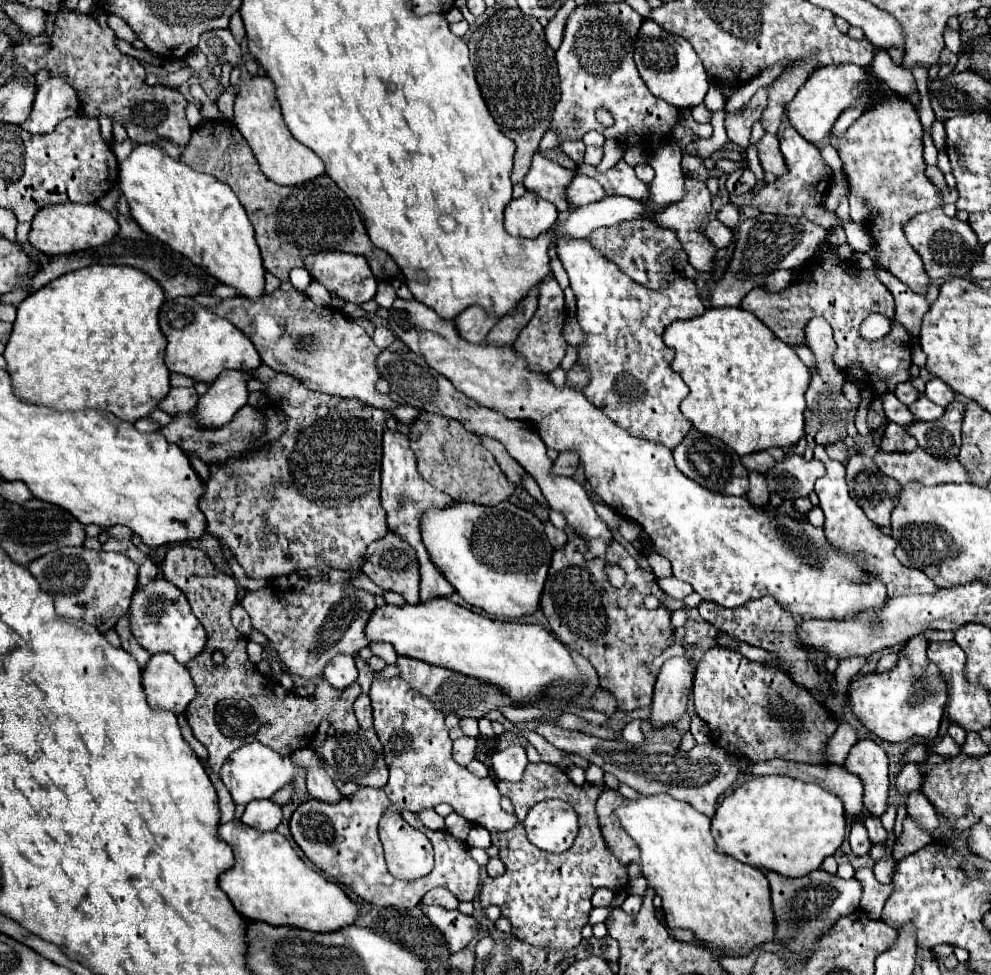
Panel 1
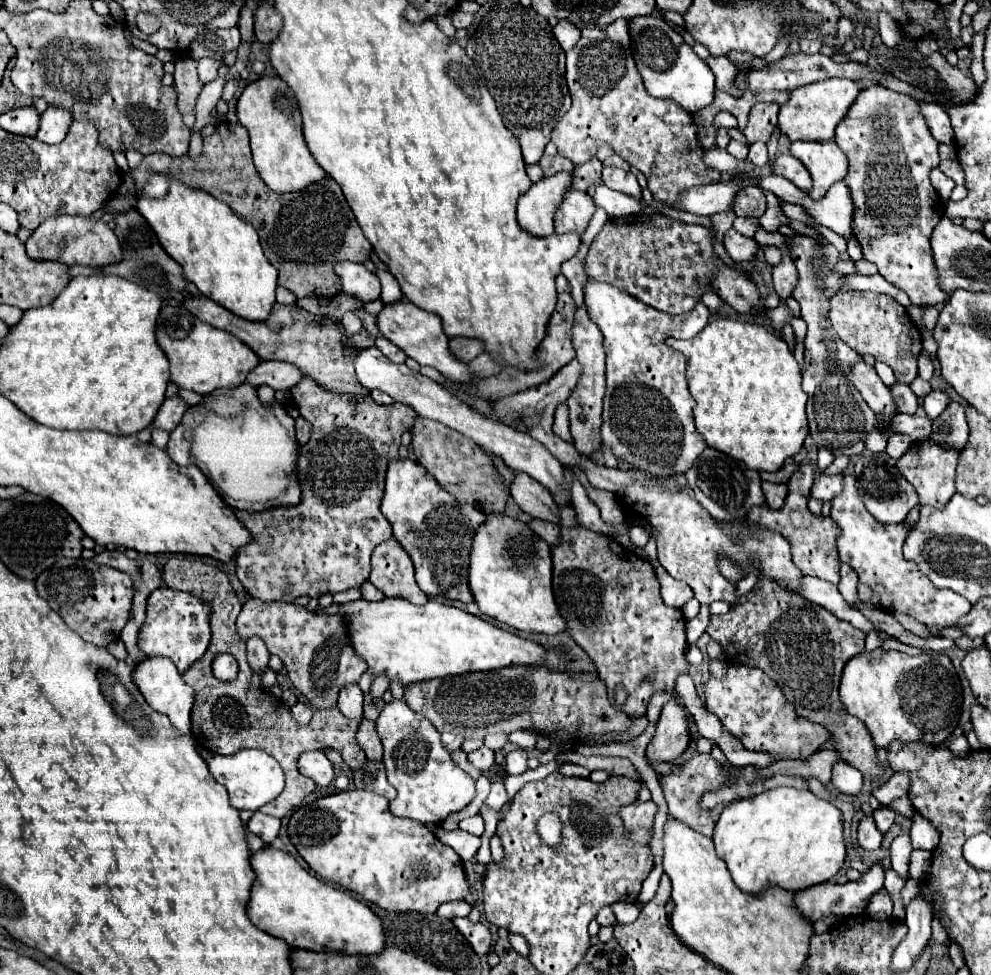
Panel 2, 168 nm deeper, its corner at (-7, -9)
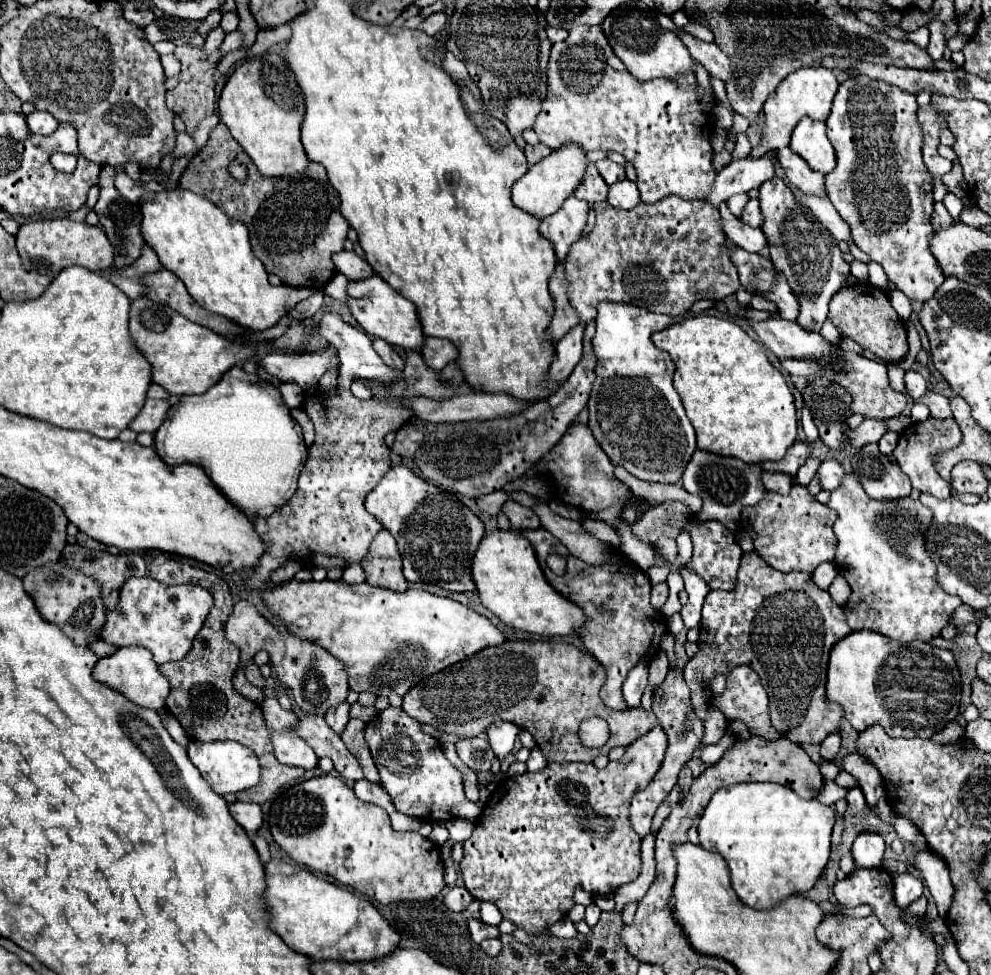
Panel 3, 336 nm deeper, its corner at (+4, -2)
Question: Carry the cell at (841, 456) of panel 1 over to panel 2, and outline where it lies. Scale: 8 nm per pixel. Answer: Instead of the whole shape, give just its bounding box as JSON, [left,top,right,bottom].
[824,455,848,475]

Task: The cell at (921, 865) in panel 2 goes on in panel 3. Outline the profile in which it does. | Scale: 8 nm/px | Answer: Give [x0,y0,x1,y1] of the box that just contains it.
[911,850,953,918]

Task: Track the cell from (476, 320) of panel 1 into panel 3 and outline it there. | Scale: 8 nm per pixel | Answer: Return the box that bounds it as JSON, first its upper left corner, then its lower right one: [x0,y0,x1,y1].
[423,338,459,370]

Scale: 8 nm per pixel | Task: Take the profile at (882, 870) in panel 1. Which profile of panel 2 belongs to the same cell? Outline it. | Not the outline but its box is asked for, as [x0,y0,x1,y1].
[866,889,892,919]

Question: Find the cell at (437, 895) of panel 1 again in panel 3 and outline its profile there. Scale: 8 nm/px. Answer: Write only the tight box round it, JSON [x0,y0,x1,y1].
[443,886,473,912]

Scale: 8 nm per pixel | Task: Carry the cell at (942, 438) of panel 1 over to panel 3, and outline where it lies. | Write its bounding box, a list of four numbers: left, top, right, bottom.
[925,392,951,418]

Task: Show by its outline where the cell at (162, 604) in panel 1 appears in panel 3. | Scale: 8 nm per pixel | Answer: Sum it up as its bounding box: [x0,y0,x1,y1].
[101,576,213,664]

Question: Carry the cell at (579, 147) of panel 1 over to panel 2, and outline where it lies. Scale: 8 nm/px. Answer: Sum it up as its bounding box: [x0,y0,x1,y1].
[572,157,602,191]

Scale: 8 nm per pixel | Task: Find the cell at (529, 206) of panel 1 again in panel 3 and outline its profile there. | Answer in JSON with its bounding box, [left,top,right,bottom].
[511,144,589,220]

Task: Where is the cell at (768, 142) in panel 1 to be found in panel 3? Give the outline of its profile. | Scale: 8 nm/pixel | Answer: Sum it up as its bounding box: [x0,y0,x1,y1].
[777,148,825,194]

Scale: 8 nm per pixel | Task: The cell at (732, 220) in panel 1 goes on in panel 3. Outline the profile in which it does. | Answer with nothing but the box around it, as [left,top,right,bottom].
[741,198,763,228]

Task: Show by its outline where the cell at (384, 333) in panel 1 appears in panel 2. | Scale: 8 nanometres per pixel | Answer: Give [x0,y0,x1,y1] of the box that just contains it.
[376,337,406,363]

